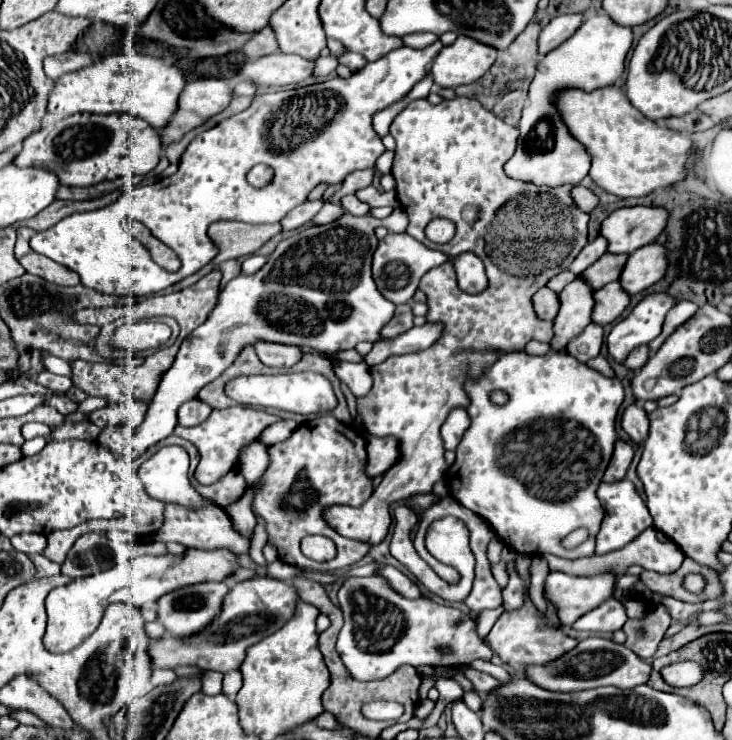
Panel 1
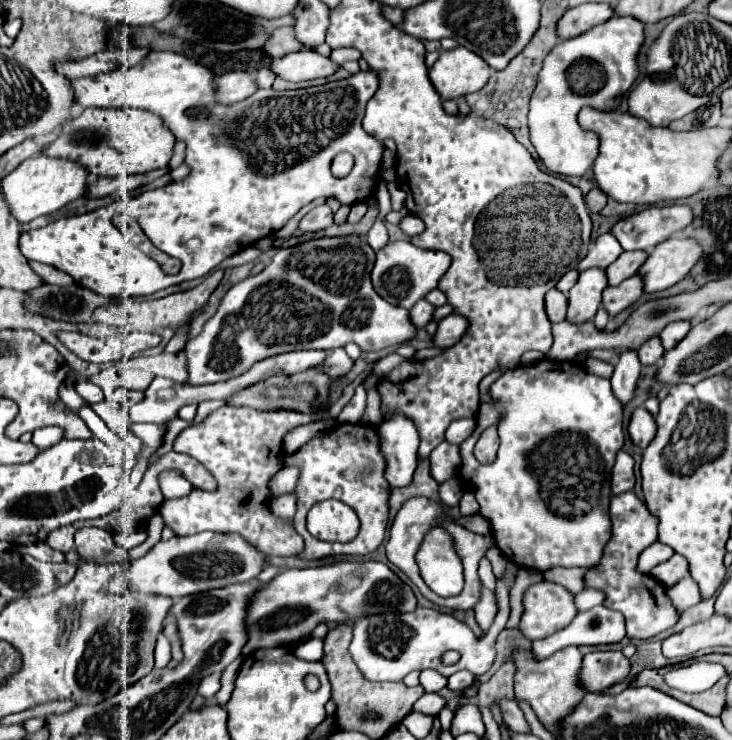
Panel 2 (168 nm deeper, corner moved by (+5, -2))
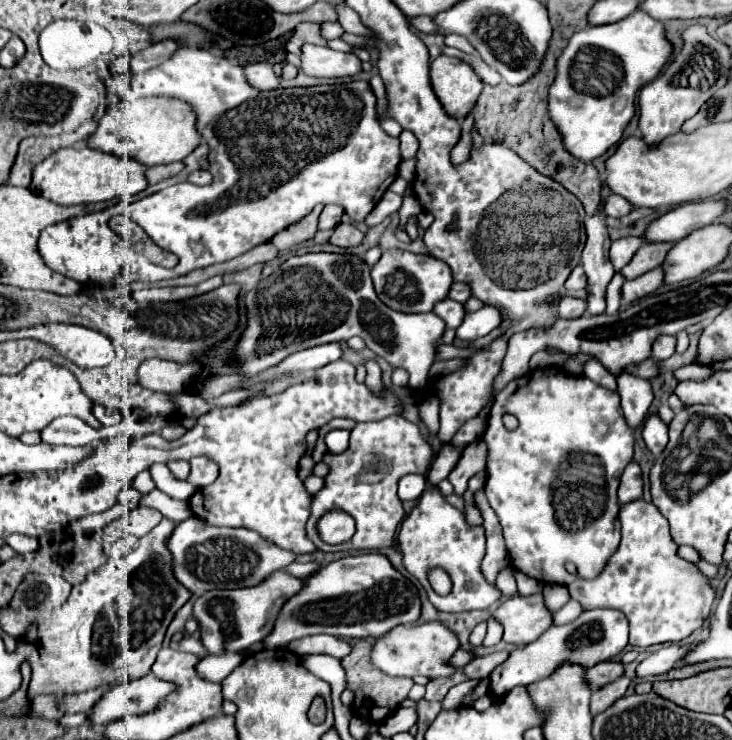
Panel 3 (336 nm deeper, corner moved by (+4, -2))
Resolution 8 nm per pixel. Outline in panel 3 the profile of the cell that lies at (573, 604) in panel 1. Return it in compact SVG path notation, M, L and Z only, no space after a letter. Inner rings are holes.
M541 594L509 598L499 608L493 610L493 618L503 626L503 642L515 644L515 646L529 644L531 640L539 638L539 634L543 634L551 626L551 612L545 608Z

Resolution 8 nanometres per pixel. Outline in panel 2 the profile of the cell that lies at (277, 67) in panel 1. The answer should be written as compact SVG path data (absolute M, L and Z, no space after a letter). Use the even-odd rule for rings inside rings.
M298 50L282 58L274 58L268 70L286 82L304 82L332 76L338 66L330 58L324 58L314 50Z

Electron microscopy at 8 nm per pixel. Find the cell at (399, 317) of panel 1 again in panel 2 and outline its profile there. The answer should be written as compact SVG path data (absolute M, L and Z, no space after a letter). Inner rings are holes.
M418 300L412 308L410 308L410 320L416 328L424 328L430 320L432 320L432 312L434 312L434 306L428 304L426 300Z

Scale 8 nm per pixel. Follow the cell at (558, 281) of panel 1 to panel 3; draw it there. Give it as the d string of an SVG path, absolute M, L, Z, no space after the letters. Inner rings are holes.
M581 266L573 268L571 276L569 276L567 282L565 282L565 288L567 288L567 290L581 290L581 288L585 288L585 286L587 286L587 276L585 276L583 268L581 268Z

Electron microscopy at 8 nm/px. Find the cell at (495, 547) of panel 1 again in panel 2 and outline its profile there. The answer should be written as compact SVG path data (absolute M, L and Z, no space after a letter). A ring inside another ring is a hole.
M486 556L480 560L478 576L480 576L480 580L482 580L482 584L484 584L486 588L494 590L494 572L492 572L492 564L490 564L490 560L488 560Z

